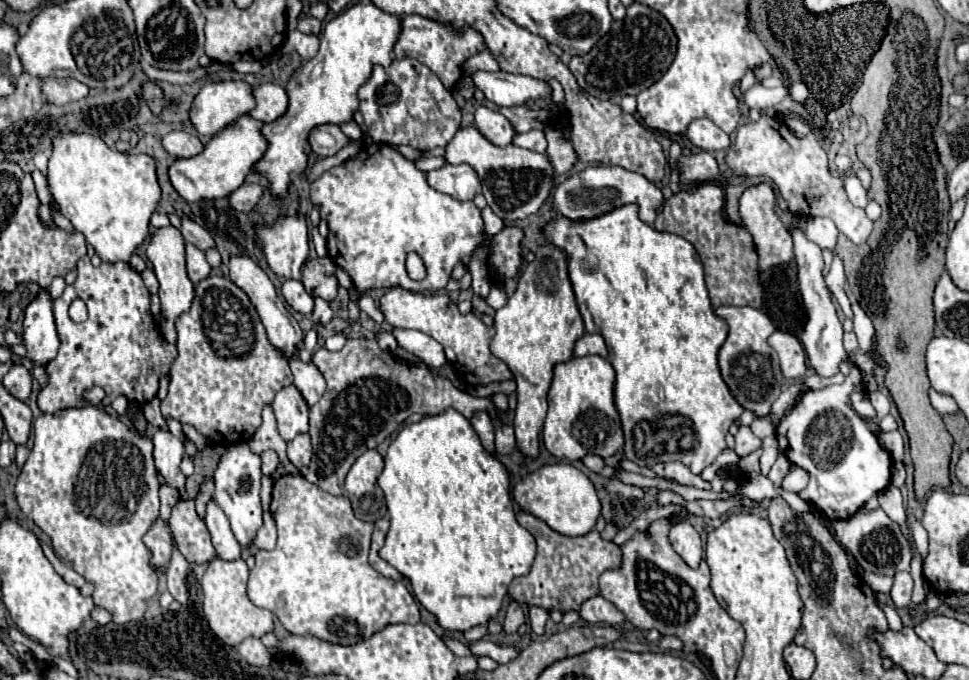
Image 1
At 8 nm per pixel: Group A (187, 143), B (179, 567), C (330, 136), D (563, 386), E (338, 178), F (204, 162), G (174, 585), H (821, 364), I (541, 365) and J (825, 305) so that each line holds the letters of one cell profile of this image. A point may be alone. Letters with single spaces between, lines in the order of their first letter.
A
B G
C
D
E
F
H J
I

